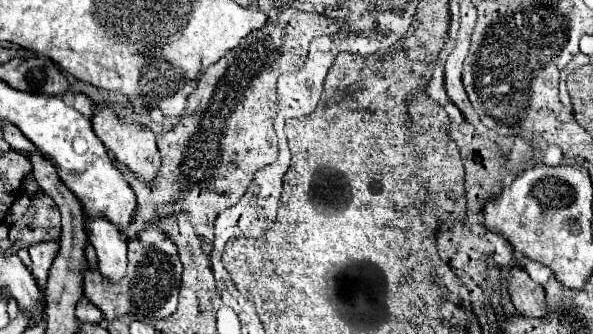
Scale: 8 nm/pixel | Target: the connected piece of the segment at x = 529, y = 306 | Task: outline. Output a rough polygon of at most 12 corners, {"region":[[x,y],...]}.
{"region":[[512,273],[508,293],[526,317],[548,313],[544,287]]}

